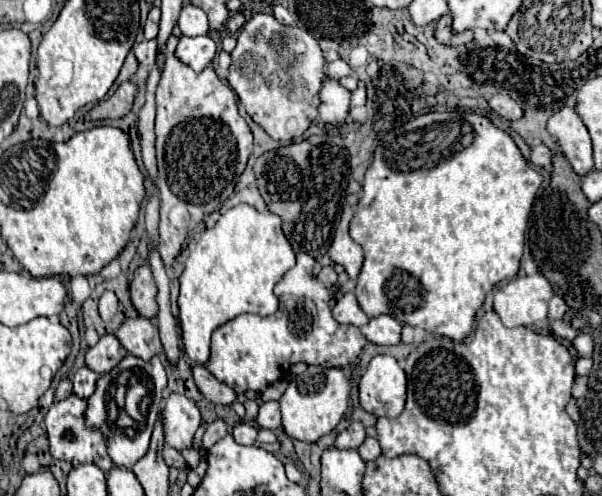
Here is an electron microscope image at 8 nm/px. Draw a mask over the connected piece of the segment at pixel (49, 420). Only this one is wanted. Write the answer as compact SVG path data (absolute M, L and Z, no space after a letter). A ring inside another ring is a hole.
M70 395L68 399L50 405L50 409L44 417L48 439L50 439L50 453L56 459L62 459L62 461L70 461L70 463L76 463L76 465L78 463L94 463L102 471L110 471L114 467L114 463L106 453L104 437L98 429L86 429L84 409L86 409L86 401L76 397L76 395Z

